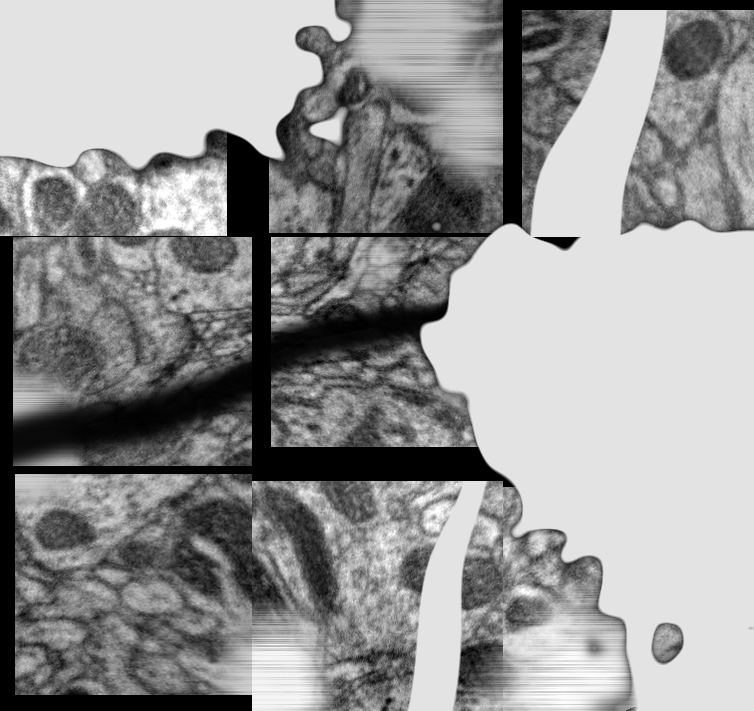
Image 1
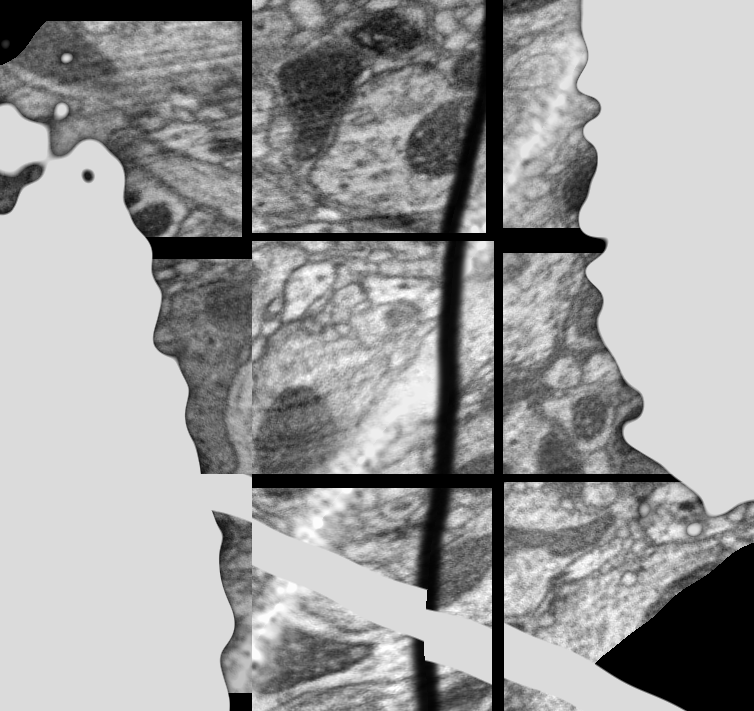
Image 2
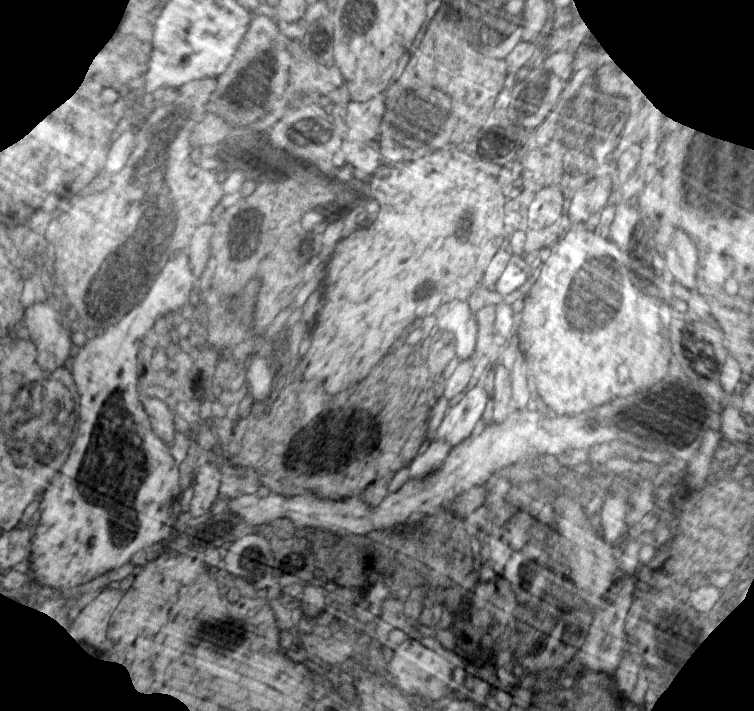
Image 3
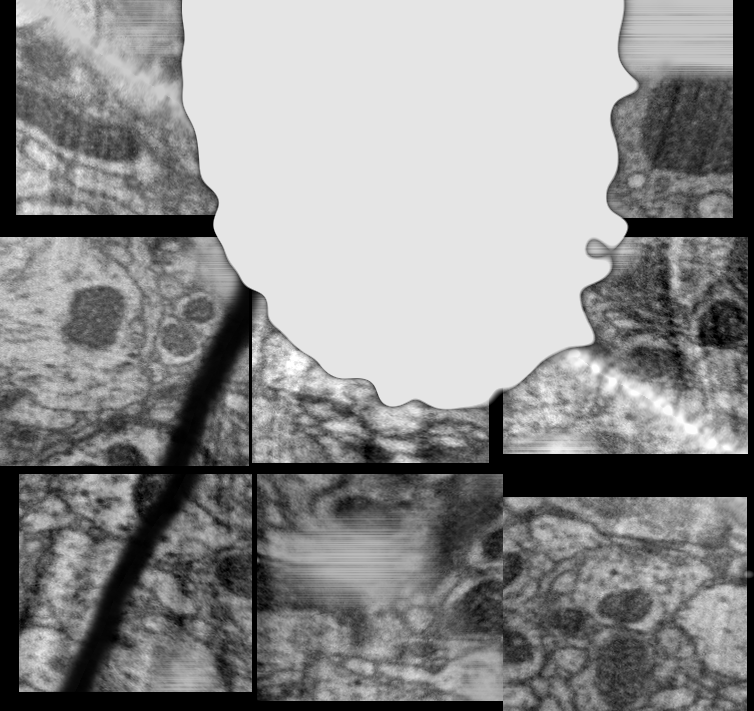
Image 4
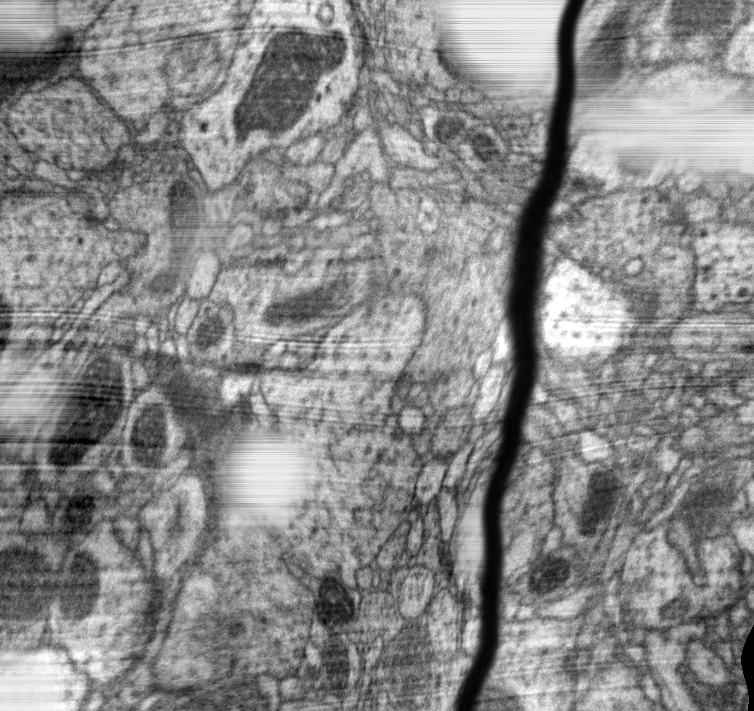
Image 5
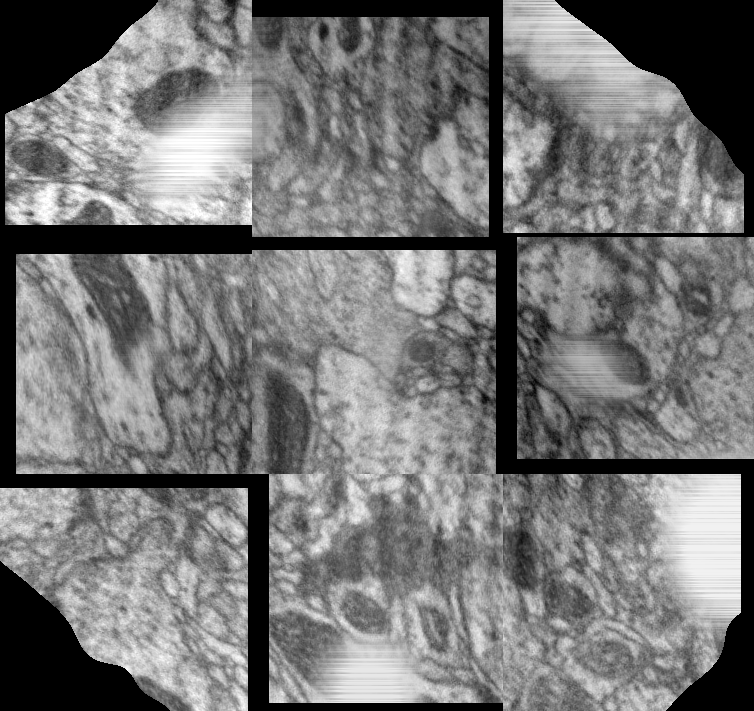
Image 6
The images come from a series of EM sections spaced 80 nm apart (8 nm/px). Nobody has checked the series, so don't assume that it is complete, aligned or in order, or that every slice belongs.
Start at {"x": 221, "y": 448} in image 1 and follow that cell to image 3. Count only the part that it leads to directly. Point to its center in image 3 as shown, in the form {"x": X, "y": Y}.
{"x": 363, "y": 119}

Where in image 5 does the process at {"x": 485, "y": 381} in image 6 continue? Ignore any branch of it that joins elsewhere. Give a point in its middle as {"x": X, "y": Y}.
{"x": 428, "y": 485}

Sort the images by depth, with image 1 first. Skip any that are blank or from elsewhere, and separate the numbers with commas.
1, 2, 3, 4, 5, 6

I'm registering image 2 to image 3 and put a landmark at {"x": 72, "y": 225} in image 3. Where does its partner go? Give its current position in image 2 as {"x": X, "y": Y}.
{"x": 523, "y": 602}

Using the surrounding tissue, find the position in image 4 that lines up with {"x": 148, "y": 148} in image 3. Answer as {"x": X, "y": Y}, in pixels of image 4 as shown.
{"x": 384, "y": 651}

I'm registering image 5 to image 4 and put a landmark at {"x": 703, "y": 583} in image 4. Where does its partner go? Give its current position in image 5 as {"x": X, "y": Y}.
{"x": 87, "y": 678}

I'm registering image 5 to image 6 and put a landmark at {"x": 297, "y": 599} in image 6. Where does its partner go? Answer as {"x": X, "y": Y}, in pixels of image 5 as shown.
{"x": 138, "y": 361}

